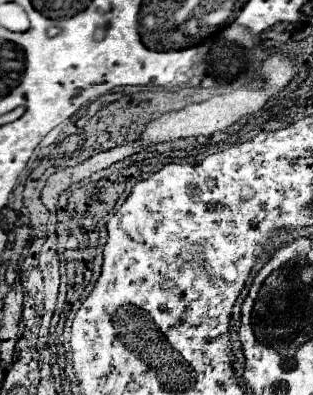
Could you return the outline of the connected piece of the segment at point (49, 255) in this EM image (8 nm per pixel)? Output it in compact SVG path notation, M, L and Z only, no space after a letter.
M48 234L48 240L44 242L40 256L38 256L38 266L40 266L42 278L44 278L44 316L42 316L42 322L40 322L40 330L48 330L50 318L54 314L58 284L60 284L58 256L56 256L56 236L54 234Z

